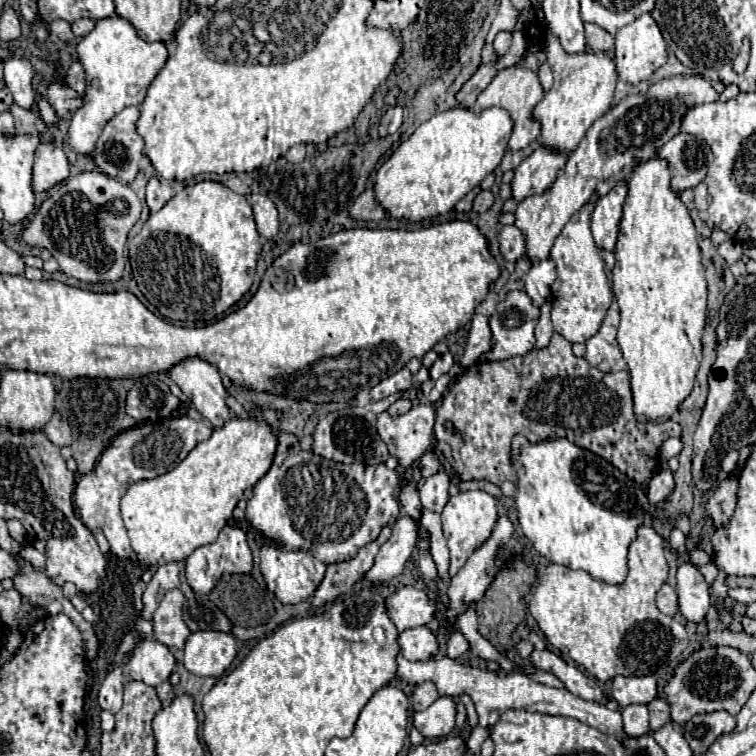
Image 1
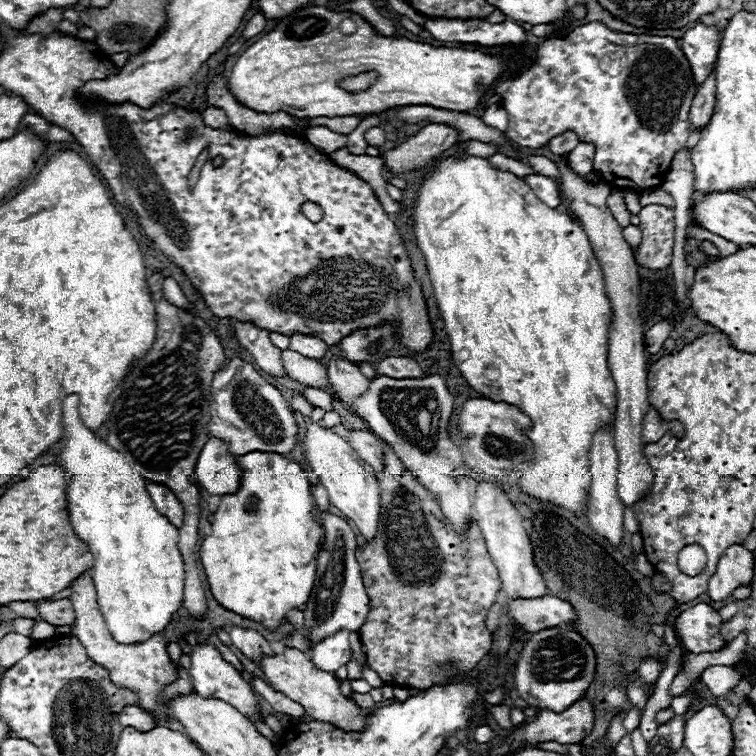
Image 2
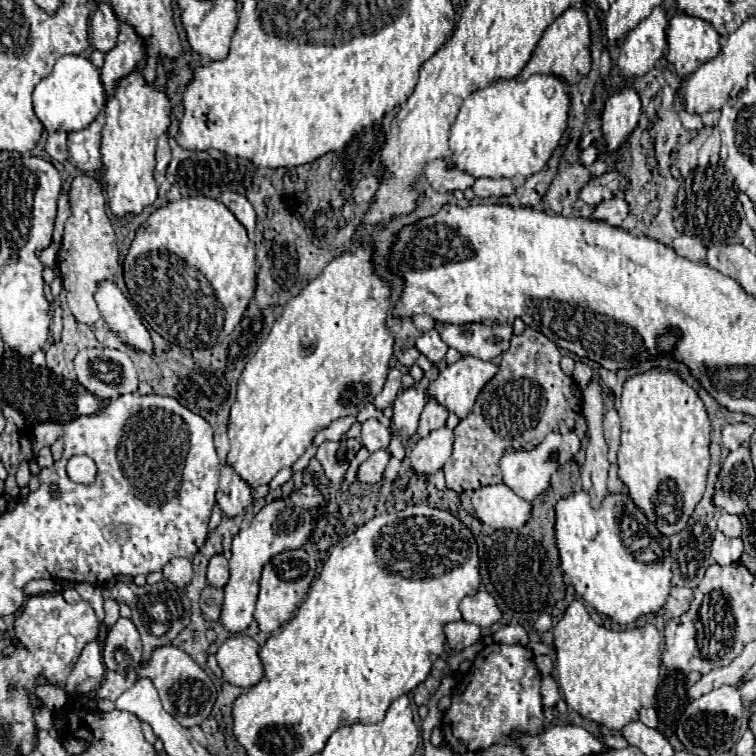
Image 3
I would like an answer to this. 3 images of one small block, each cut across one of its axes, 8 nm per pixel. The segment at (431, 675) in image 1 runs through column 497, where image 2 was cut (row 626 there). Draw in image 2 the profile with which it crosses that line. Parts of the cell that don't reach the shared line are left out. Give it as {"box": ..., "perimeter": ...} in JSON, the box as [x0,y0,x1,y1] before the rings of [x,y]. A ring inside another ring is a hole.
{"box":[674,604,724,654],"perimeter":[[[696,604],[684,610],[674,622],[674,630],[680,638],[680,644],[692,654],[720,650],[724,646],[720,628],[722,618],[708,604]]]}

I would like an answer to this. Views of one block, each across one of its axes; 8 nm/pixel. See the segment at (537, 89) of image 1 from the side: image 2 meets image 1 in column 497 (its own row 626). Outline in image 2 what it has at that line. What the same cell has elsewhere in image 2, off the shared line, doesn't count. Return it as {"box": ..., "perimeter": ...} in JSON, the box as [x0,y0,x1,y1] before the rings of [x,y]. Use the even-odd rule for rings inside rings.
{"box":[70,572,178,722],"perimeter":[[[84,572],[84,576],[80,576],[80,580],[74,580],[70,588],[72,588],[70,602],[72,602],[74,612],[76,612],[74,636],[84,644],[88,658],[94,660],[96,664],[100,664],[102,668],[106,668],[110,672],[110,680],[118,688],[128,688],[128,690],[136,692],[138,706],[144,708],[144,712],[152,714],[160,722],[172,722],[172,716],[170,716],[172,698],[164,706],[158,706],[164,688],[178,678],[178,670],[168,656],[168,650],[166,650],[168,644],[164,642],[164,638],[160,634],[156,634],[150,640],[146,640],[144,644],[120,644],[120,642],[116,642],[110,636],[106,622],[104,622],[104,616],[96,604],[96,592],[94,592],[94,584],[92,584],[90,574]]]}

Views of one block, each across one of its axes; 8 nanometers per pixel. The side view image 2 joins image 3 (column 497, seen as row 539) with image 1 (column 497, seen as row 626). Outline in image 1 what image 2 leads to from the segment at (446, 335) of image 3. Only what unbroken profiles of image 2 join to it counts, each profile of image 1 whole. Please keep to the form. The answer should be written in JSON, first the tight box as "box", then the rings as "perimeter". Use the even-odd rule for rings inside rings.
{"box":[482,290,540,362],"perimeter":[[[512,290],[506,294],[506,298],[498,304],[496,312],[490,316],[490,328],[492,328],[492,334],[494,334],[494,348],[486,354],[482,354],[482,360],[490,360],[490,362],[496,362],[496,360],[506,360],[506,358],[512,358],[512,356],[524,356],[528,354],[532,348],[534,348],[534,326],[538,324],[538,318],[540,318],[540,308],[534,306],[532,298],[522,292],[522,290]]]}

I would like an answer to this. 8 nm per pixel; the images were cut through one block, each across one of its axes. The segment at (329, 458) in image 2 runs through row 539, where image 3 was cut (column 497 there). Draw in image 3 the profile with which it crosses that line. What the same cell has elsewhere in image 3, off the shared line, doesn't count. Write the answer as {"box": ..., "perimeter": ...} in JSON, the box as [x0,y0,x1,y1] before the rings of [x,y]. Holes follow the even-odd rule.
{"box":[428,356,498,418],"perimeter":[[[462,356],[458,362],[446,366],[440,376],[428,386],[428,394],[444,404],[458,418],[466,418],[478,392],[494,378],[498,366],[474,356]]]}

